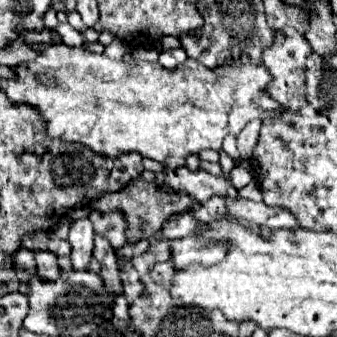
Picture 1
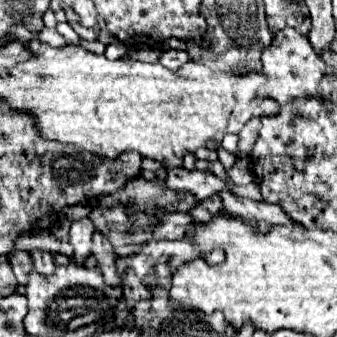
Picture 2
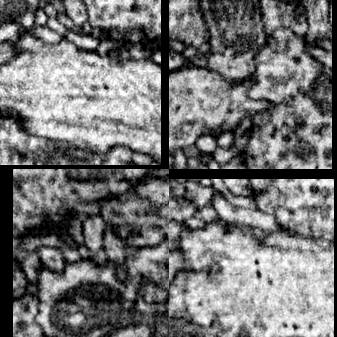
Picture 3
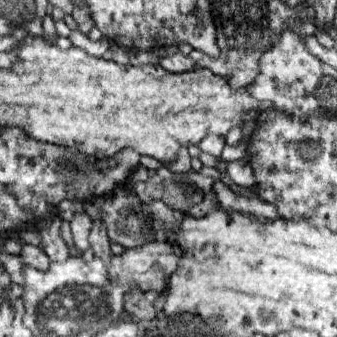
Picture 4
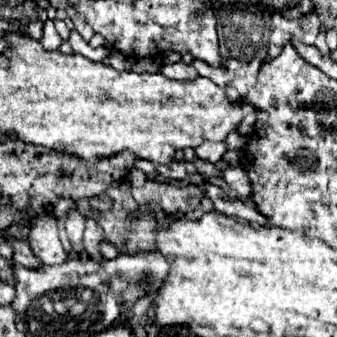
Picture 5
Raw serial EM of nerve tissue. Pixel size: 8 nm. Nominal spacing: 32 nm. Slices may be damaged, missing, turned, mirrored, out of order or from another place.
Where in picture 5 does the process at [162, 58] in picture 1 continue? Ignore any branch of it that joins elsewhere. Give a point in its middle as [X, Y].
[179, 70]

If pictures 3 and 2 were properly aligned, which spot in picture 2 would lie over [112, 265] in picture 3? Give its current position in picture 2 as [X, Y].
[99, 266]

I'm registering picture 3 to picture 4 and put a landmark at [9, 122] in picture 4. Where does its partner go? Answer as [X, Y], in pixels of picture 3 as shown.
[1, 118]

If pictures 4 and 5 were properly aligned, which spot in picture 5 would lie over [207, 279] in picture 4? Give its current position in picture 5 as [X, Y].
[200, 286]

